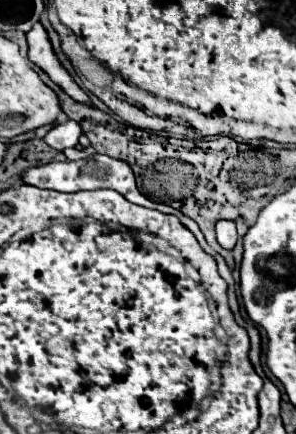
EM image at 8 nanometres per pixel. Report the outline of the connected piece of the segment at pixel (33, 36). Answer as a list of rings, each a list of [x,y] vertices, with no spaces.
[[[37,21],[35,27],[27,33],[27,43],[29,43],[29,61],[33,61],[35,65],[39,65],[59,87],[63,87],[63,91],[67,95],[71,95],[75,101],[81,103],[91,103],[87,93],[75,83],[75,79],[69,75],[69,71],[63,67],[63,63],[59,61],[49,35],[45,31],[45,27]]]

